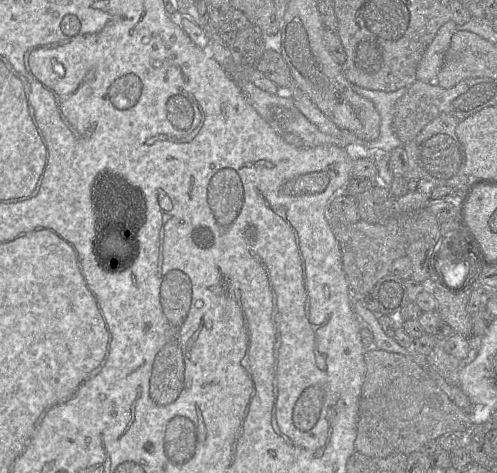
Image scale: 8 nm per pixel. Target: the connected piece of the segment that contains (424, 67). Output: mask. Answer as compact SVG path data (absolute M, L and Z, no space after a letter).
M451 20L439 28L417 66L417 80L426 83L435 82L443 66L444 56L450 46L451 38L456 31L459 31L458 25Z

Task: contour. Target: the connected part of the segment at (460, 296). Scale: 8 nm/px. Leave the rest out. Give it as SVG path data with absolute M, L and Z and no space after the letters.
M430 288L437 301L437 310L442 322L451 326L455 333L464 336L471 335L470 314L467 312L467 302L472 289Z

